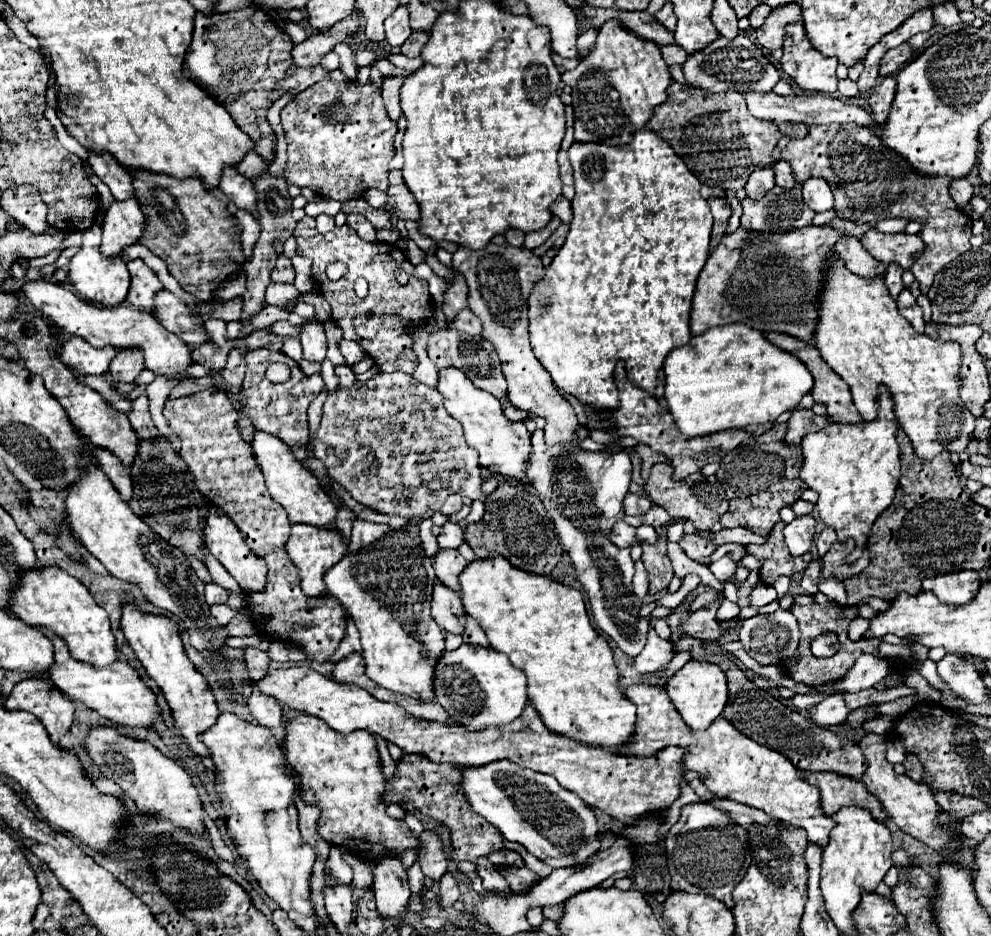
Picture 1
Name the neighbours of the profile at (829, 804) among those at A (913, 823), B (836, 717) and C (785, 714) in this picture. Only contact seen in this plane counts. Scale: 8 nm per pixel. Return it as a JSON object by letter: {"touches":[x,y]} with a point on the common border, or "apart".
{"A":{"touches":[876,798]},"B":"apart","C":{"touches":[833,771]}}

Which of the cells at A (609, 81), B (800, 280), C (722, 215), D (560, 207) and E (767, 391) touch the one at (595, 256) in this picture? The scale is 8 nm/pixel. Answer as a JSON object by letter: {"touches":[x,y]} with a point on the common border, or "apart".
{"A":{"touches":[612,144]},"B":{"touches":[693,294]},"C":{"touches":[712,223]},"D":{"touches":[571,211]},"E":{"touches":[674,349]}}

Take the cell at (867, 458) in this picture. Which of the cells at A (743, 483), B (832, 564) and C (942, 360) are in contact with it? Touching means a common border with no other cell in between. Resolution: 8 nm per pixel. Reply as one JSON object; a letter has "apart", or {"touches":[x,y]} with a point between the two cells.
{"A":{"touches":[800,467]},"B":{"touches":[853,551]},"C":{"touches":[876,406]}}

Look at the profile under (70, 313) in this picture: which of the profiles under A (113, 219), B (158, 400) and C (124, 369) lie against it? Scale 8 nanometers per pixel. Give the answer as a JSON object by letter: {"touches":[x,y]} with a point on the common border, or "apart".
{"A":"apart","B":{"touches":[169,375]},"C":{"touches":[136,349]}}

